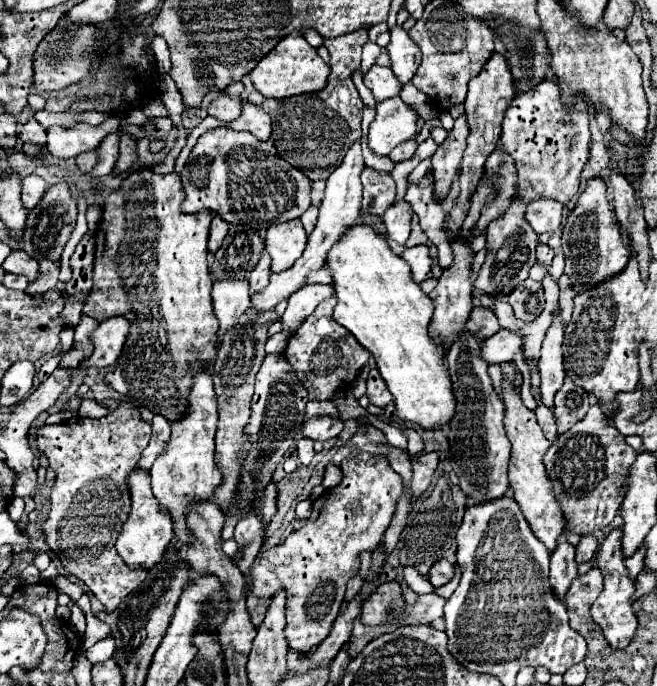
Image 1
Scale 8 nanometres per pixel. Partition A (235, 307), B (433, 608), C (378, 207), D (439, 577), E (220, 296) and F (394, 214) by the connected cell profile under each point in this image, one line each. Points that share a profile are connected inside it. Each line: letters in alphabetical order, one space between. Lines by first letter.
A E
B
C
D
F

